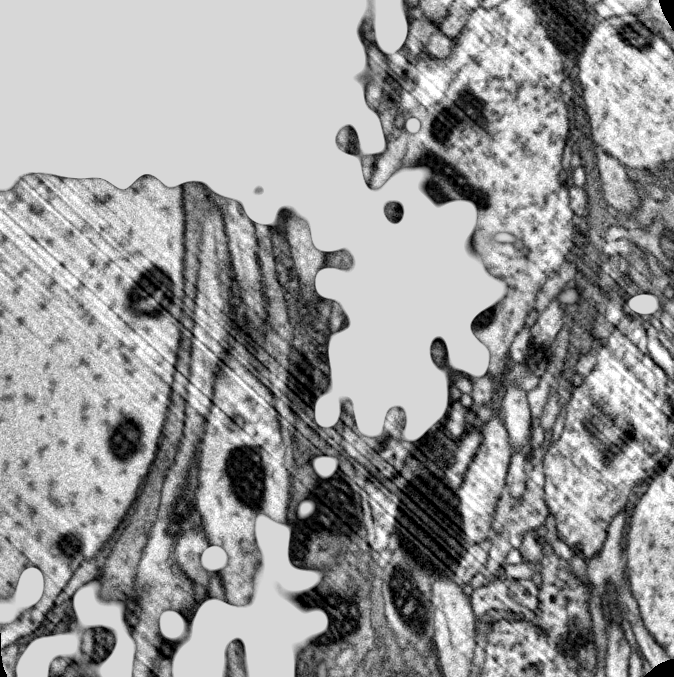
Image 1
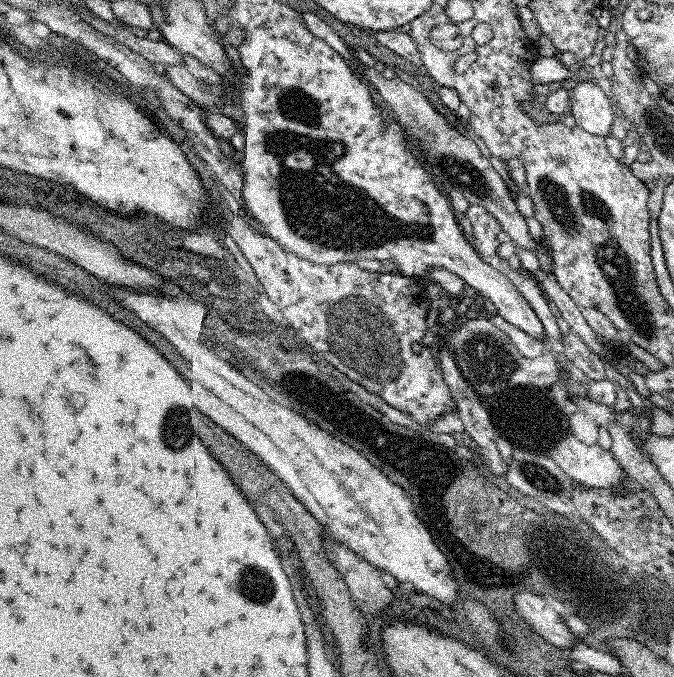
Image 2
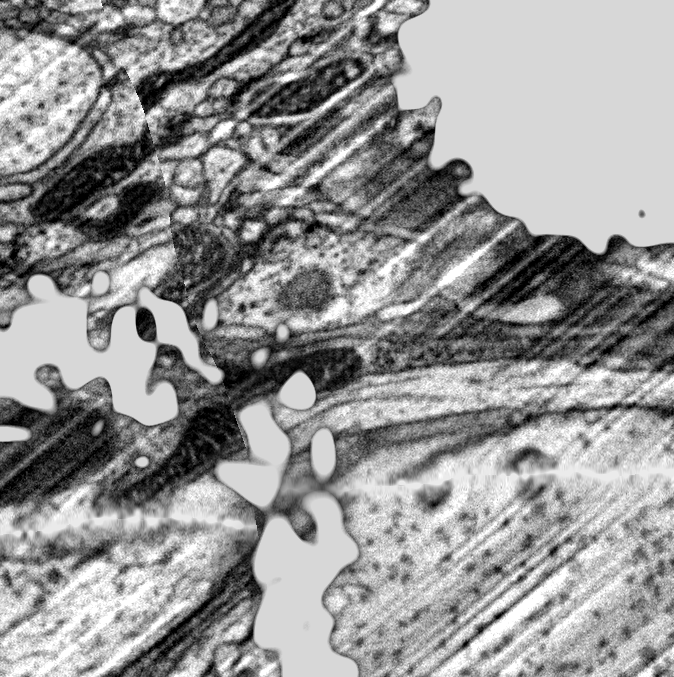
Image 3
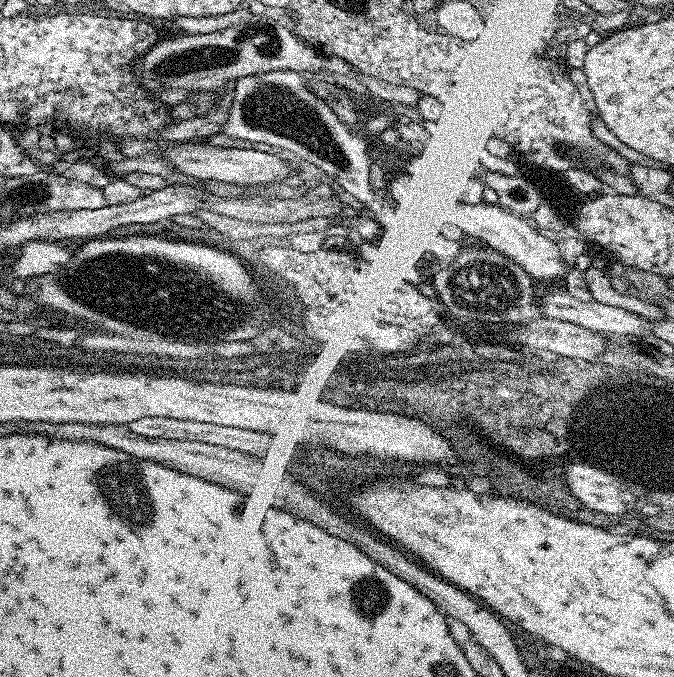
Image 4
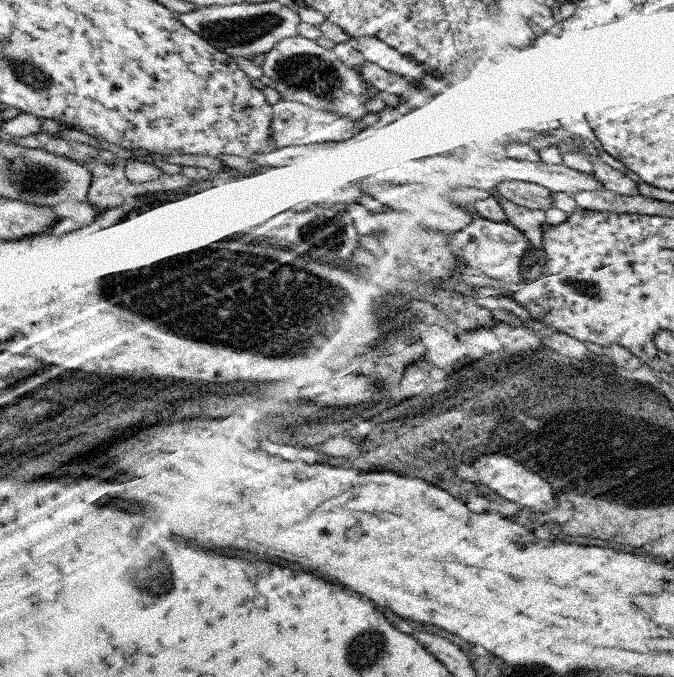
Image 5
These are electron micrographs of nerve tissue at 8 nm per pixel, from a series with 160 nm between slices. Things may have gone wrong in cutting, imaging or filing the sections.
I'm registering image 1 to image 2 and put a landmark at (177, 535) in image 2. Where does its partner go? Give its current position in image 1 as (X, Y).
(70, 378)

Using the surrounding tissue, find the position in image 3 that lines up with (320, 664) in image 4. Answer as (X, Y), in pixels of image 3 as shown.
(359, 644)

